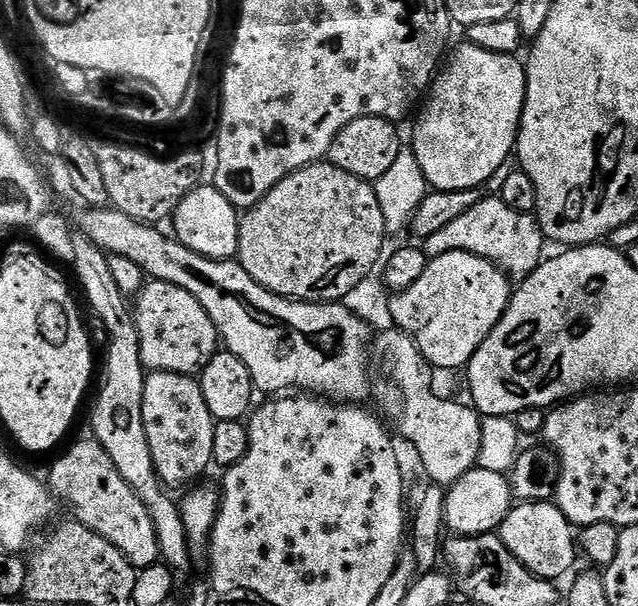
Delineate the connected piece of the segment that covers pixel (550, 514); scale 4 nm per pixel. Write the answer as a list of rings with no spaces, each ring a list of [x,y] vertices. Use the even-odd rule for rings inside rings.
[[[517,502],[502,521],[500,540],[540,579],[560,581],[578,559],[578,535],[555,502]]]

